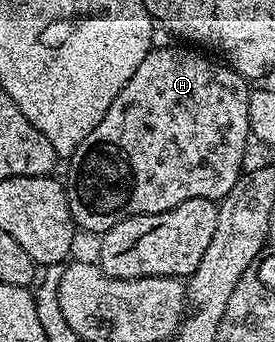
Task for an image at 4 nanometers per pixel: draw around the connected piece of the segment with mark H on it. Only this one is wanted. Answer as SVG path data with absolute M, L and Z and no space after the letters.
M177 44L178 46L160 45L150 49L143 59L143 63L139 63L139 67L135 67L135 75L131 75L131 79L127 79L127 87L123 87L123 91L119 91L119 95L115 95L115 103L111 103L111 107L107 107L107 115L103 115L99 127L95 127L95 131L91 131L91 135L87 135L87 139L83 139L83 143L79 143L79 147L75 147L73 154L67 158L69 206L74 226L78 230L86 229L89 233L103 235L108 229L115 227L115 223L119 223L123 219L135 215L162 213L171 207L179 207L179 203L183 203L187 199L207 199L221 202L227 193L235 187L236 181L242 177L243 170L246 168L245 148L248 147L249 141L251 142L249 128L250 82L246 78L240 77L228 63L222 63L220 60L212 61L211 58L204 57L204 55L209 56L204 52L182 47L180 44Z

